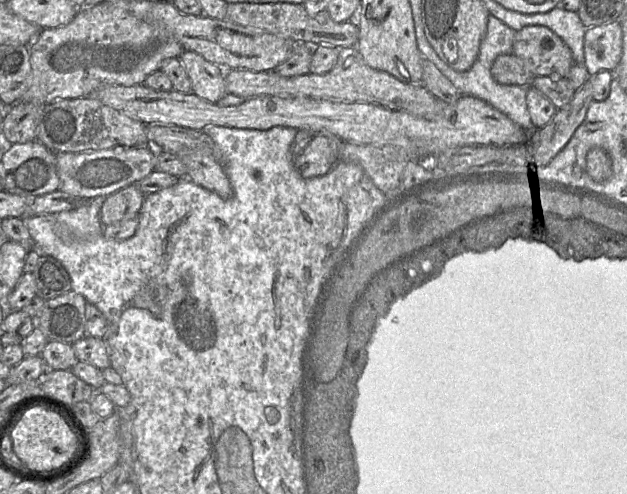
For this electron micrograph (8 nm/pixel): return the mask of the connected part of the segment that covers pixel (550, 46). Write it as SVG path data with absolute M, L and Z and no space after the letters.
M541 25L516 31L511 54L521 58L535 76L567 77L574 64L570 48L551 29Z

